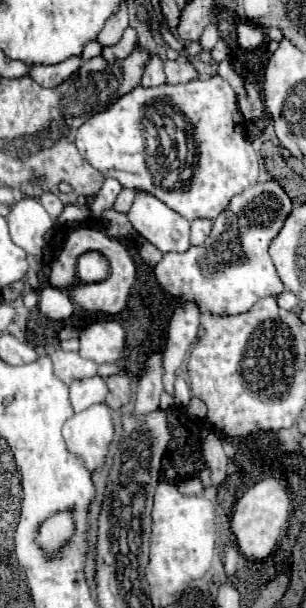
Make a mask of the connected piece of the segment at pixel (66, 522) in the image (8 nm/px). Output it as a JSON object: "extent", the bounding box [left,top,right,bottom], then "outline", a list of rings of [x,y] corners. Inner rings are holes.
{"extent":[35,507,75,557],"outline":[[[71,507],[47,517],[39,525],[35,541],[47,557],[55,557],[63,547],[69,545],[73,535],[75,535],[75,511]]]}

